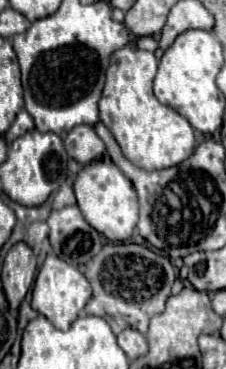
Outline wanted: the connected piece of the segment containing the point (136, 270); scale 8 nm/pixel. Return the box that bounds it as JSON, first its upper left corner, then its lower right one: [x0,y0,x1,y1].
[84,243,176,335]

